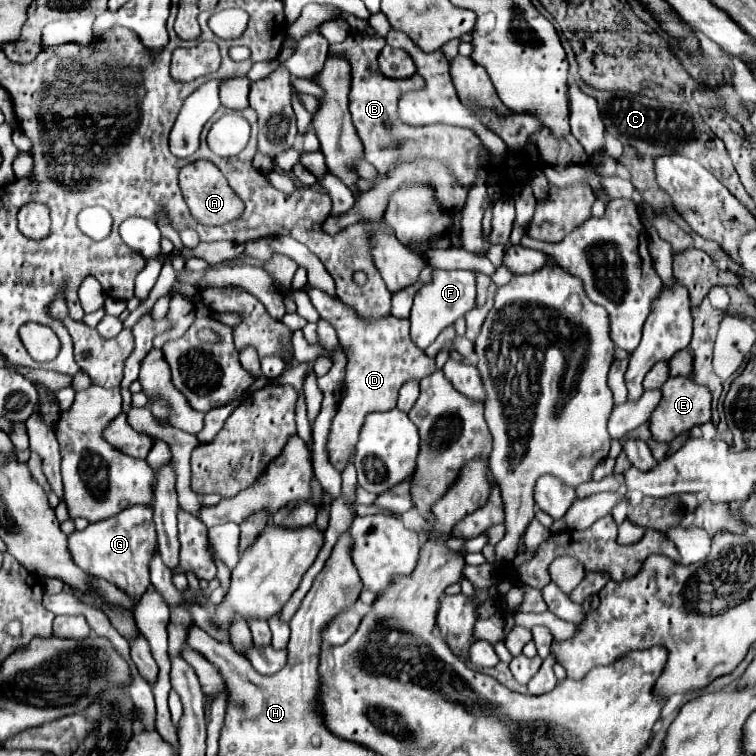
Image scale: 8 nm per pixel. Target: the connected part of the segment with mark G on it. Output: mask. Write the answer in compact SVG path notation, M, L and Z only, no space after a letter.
M135 505L119 515L103 519L99 523L91 523L83 531L75 531L67 537L67 547L77 567L81 567L89 575L103 577L115 585L131 599L139 599L149 581L149 561L157 549L155 523L149 505Z

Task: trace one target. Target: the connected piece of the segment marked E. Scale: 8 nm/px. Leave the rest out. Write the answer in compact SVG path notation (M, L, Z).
M671 377L661 387L661 391L663 391L663 399L649 419L649 429L657 441L669 443L677 435L689 431L691 427L711 421L711 393L707 387L701 387L687 377Z

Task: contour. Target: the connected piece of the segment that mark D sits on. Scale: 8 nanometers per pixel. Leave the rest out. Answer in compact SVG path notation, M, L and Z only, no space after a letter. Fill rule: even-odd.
M309 289L307 295L311 303L319 311L321 319L329 321L335 327L337 339L347 349L347 393L339 401L337 415L331 421L329 437L327 437L327 457L329 463L343 471L347 461L355 453L355 445L359 441L359 431L365 421L365 415L371 411L387 411L397 405L399 387L409 379L423 379L435 371L435 361L429 359L409 337L409 321L387 315L387 319L367 321L357 315L353 307L343 305L339 297L331 297L321 289Z

